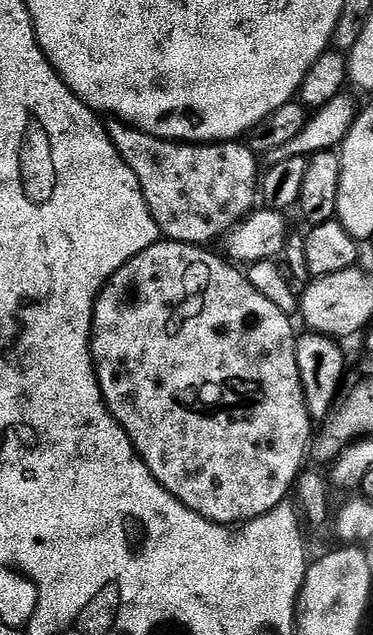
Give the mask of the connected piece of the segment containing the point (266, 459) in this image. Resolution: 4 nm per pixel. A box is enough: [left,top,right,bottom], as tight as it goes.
[92,238,314,526]

